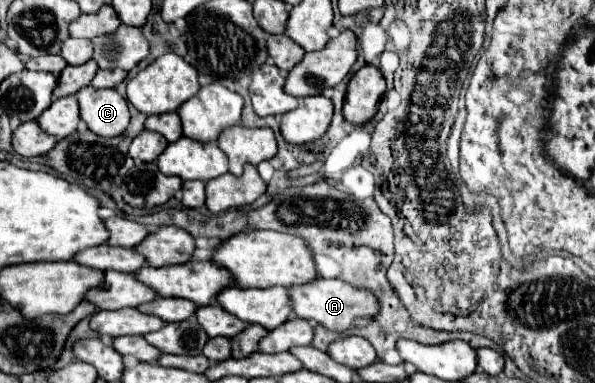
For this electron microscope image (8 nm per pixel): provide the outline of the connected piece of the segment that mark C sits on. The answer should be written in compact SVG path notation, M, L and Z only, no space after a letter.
M92 86L78 90L80 118L88 128L104 138L114 138L122 134L130 122L128 102L114 88L96 90Z

